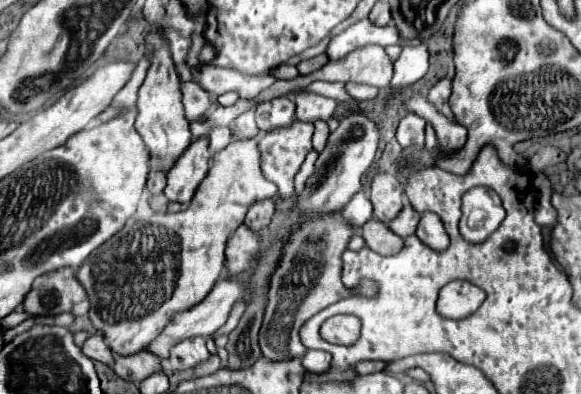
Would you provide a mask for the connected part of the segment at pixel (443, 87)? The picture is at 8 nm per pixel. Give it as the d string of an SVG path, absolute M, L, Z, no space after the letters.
M451 78L439 80L431 90L429 90L429 100L443 112L447 118L453 118L453 112L449 108L449 96L451 96Z

